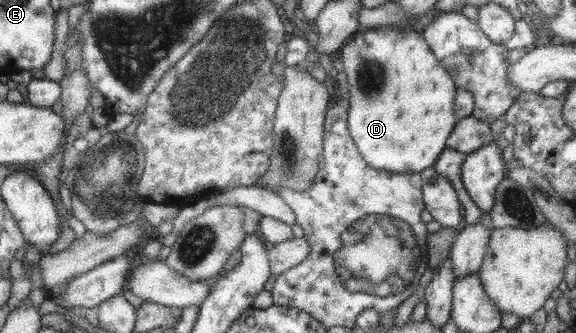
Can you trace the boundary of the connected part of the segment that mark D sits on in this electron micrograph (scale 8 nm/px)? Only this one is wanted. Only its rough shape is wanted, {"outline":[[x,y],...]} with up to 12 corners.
{"outline":[[420,27],[337,51],[347,127],[375,169],[420,173],[458,120]]}

